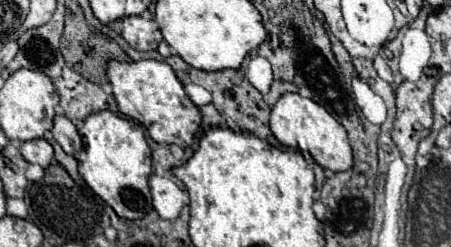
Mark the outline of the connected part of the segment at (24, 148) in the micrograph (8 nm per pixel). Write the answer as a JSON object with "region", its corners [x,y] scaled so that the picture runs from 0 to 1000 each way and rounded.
{"region":[[[82,559],[82,567],[64,567],[64,575],[51,575],[47,583],[47,632],[69,656],[69,664],[86,664],[91,680],[104,680],[113,664],[113,640],[118,640],[118,599],[104,567],[95,559]]]}

